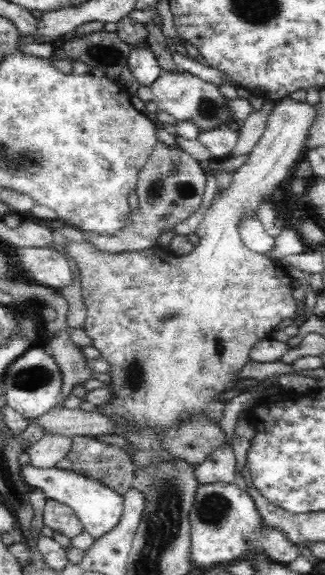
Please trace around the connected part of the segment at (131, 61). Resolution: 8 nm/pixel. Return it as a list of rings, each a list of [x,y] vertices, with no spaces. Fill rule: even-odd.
[[[147,39],[131,46],[126,60],[129,71],[136,77],[136,81],[140,86],[150,87],[163,71]]]

